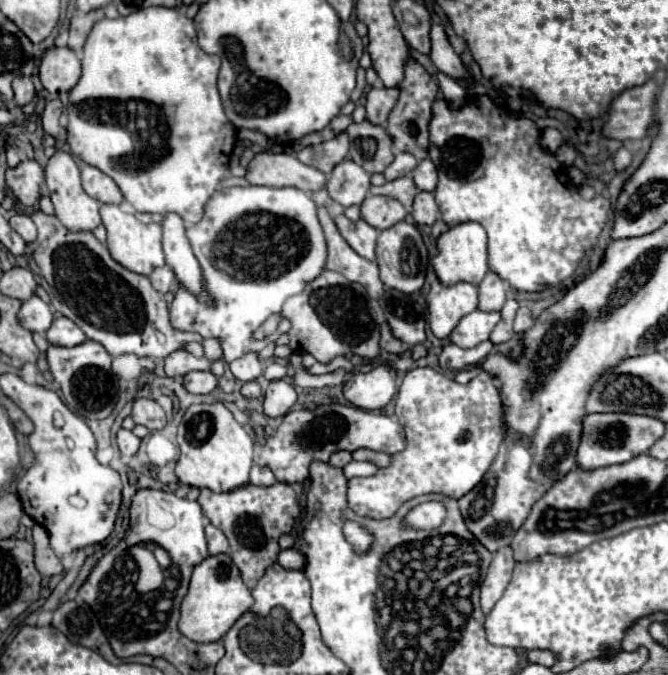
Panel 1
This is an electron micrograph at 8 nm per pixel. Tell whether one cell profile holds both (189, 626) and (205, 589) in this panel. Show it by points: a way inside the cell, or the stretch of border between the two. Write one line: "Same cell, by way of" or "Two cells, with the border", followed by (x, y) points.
Same cell, by way of (203, 612)

